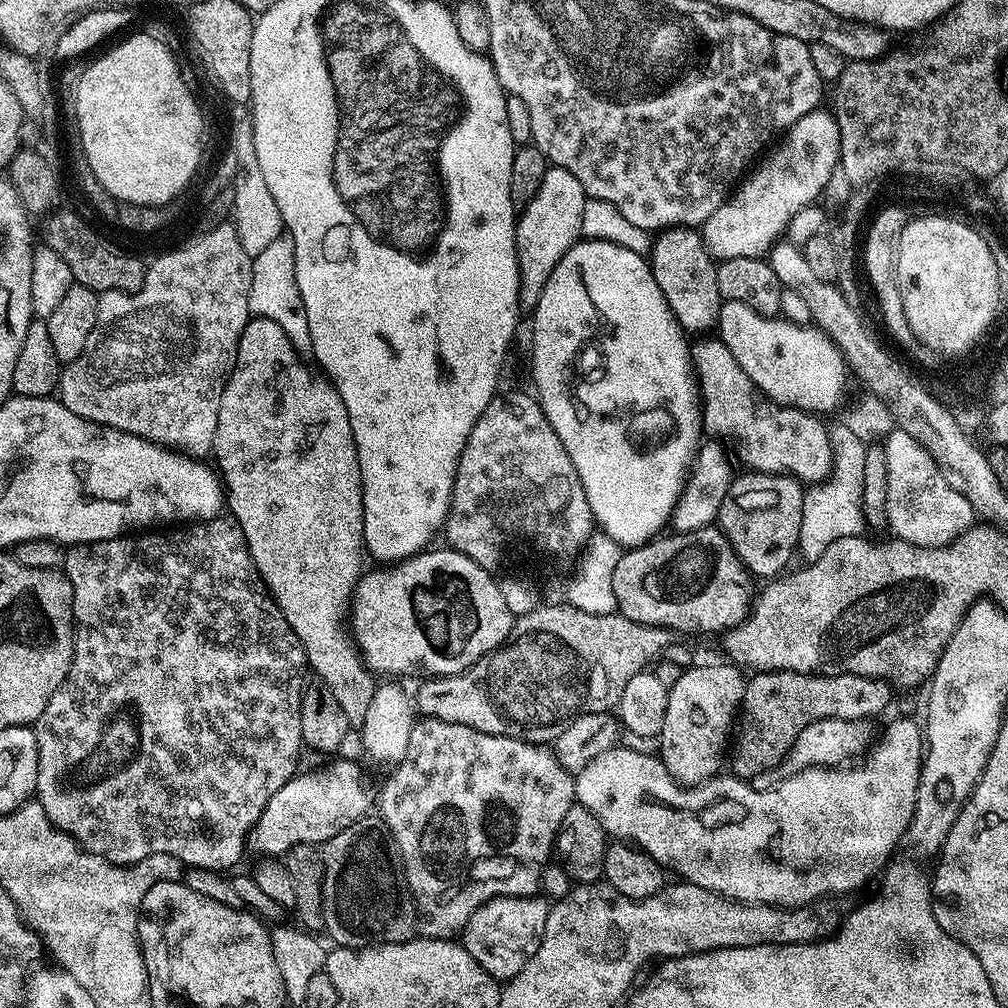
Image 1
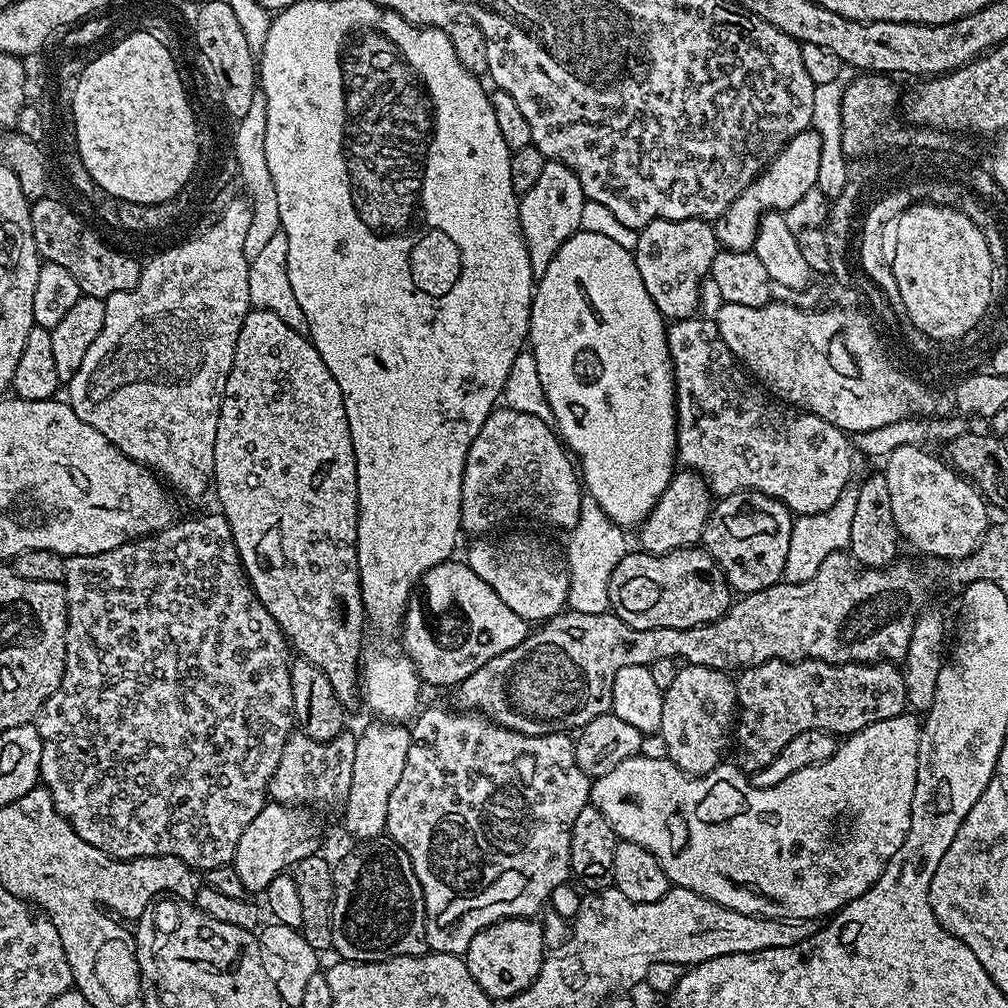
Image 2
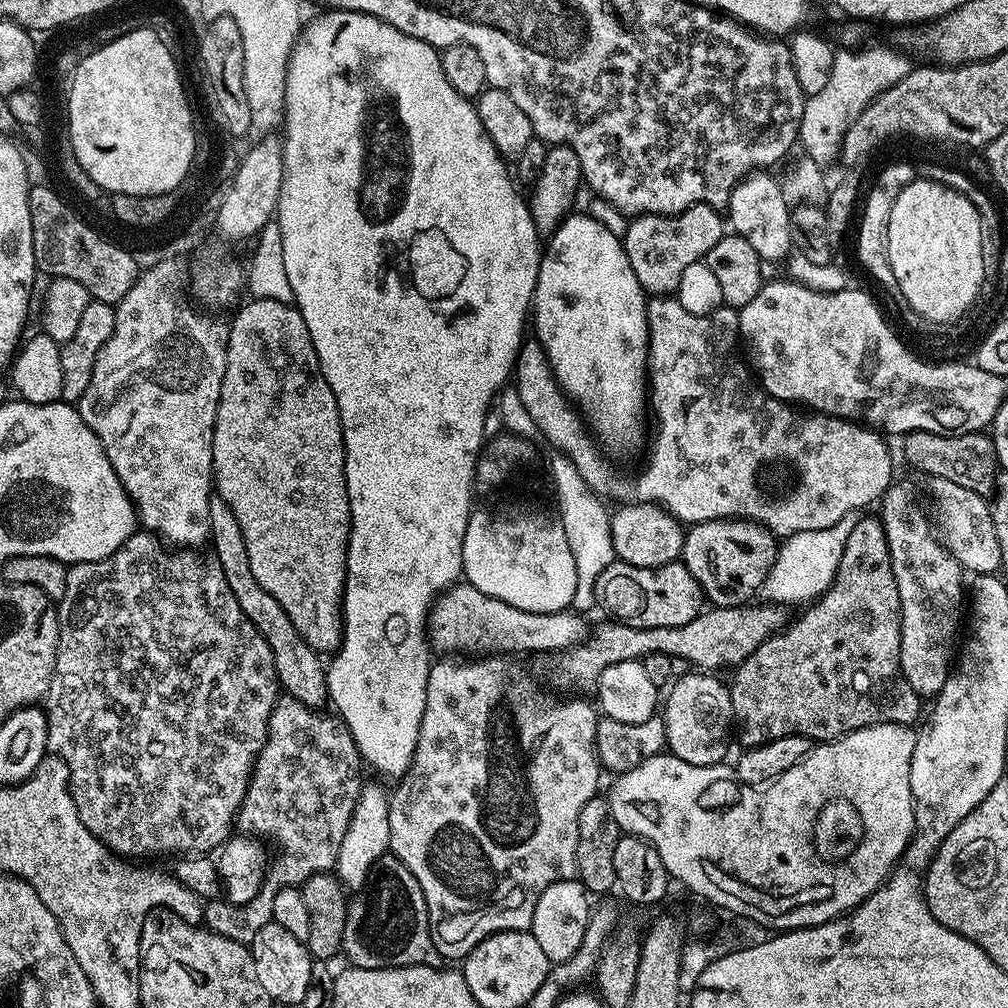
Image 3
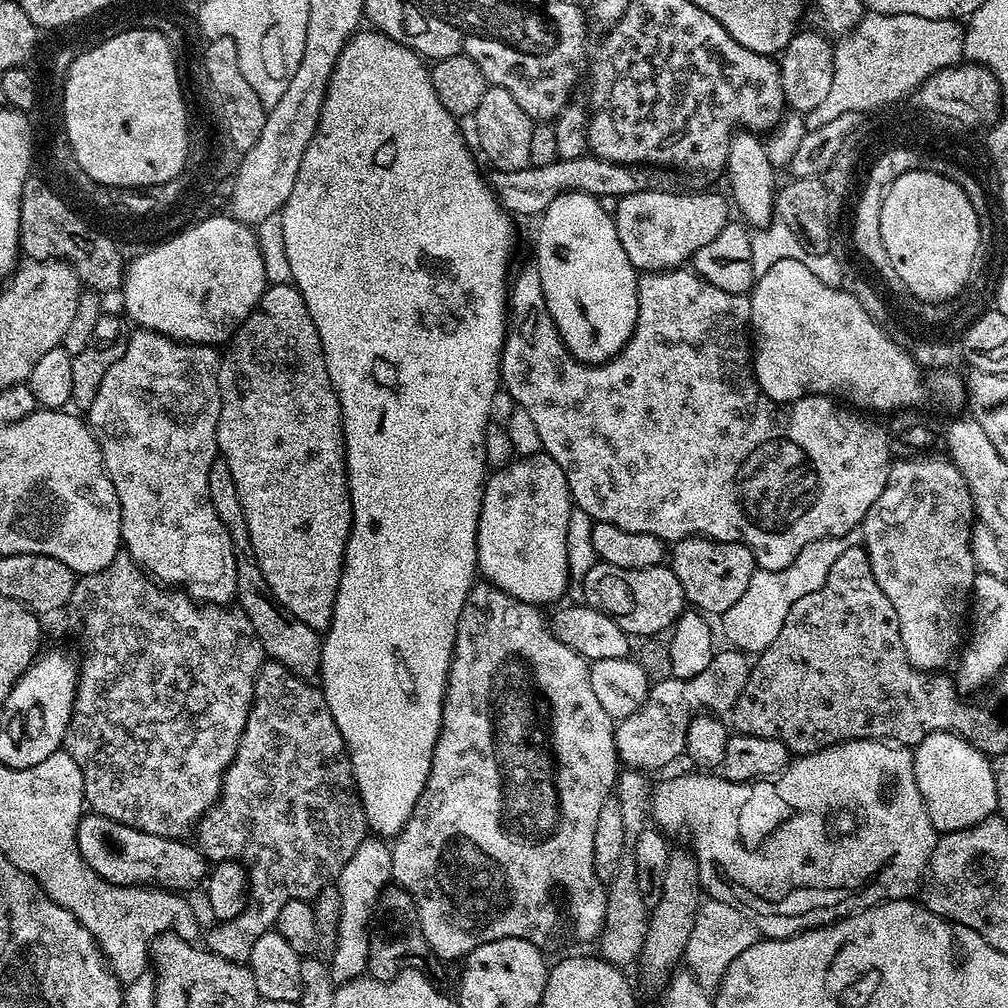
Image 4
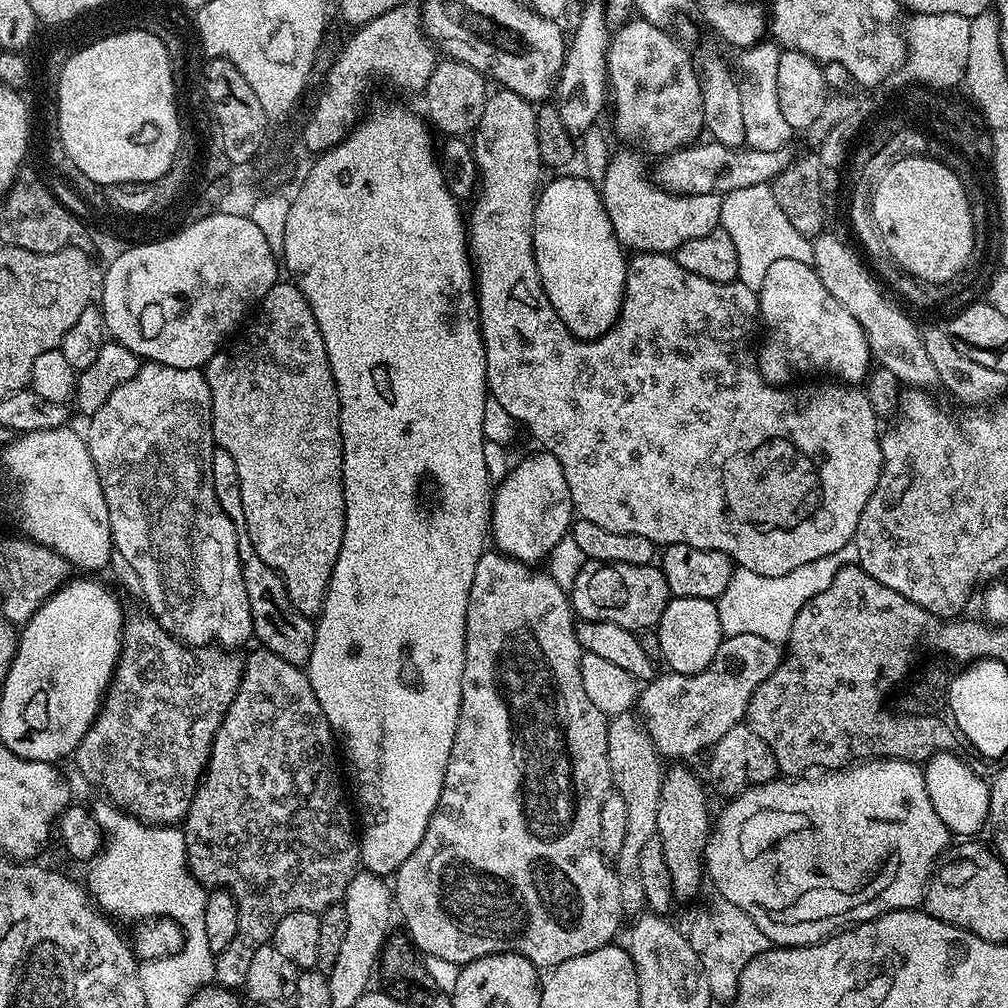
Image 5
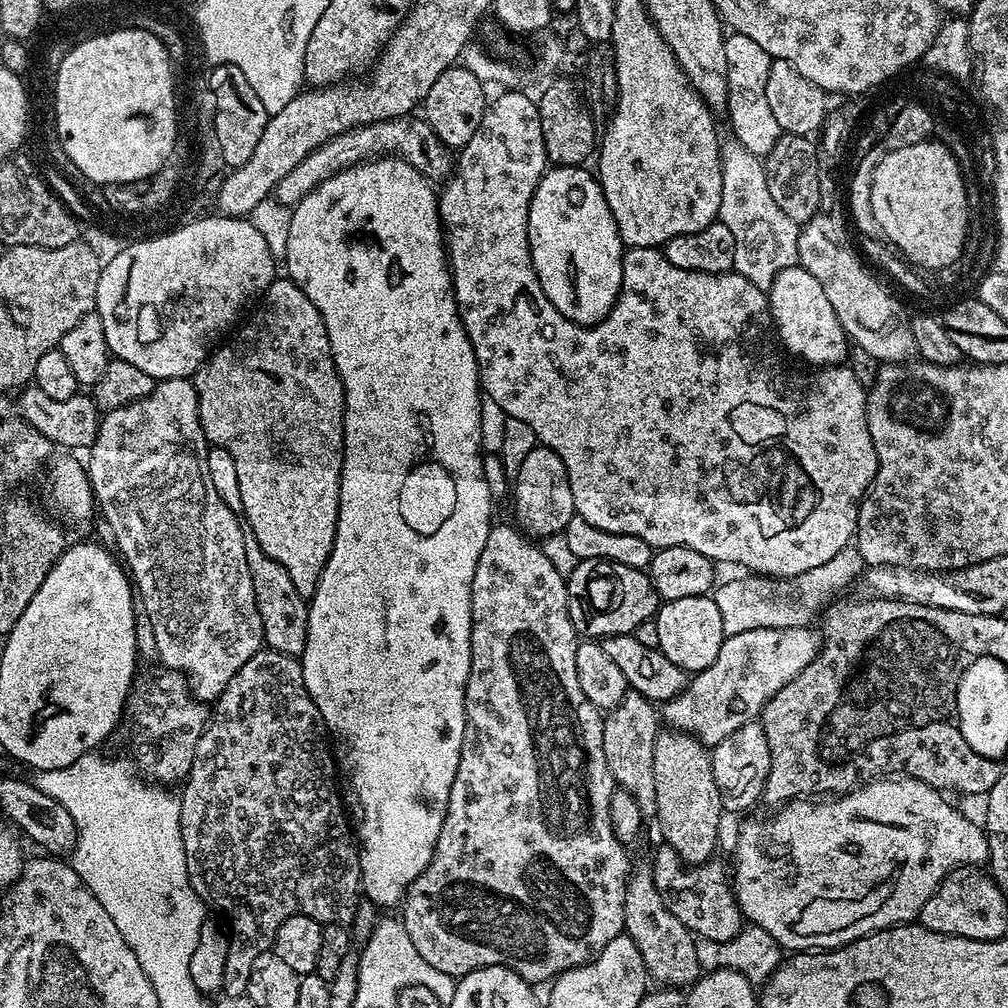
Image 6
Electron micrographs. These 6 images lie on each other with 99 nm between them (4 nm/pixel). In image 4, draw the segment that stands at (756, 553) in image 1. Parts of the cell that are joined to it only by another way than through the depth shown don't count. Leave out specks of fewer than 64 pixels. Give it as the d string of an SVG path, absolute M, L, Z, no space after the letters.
M697 534L677 540L670 548L670 567L684 591L685 601L701 613L723 614L742 598L750 578L758 571L756 557L745 544L734 540L711 540L709 536Z

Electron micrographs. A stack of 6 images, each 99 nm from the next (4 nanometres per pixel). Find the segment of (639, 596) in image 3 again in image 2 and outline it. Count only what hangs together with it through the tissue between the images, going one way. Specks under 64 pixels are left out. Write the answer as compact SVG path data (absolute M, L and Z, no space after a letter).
M703 547L678 548L655 556L643 550L629 551L614 566L608 587L612 615L638 630L693 628L723 616L734 603L724 571Z

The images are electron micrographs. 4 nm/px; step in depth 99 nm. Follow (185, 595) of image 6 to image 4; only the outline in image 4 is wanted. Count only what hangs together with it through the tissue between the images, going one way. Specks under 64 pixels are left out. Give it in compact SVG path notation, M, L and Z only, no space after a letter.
M147 330L133 331L126 354L106 370L94 402L86 409L86 423L98 442L104 469L118 494L123 551L161 585L179 586L197 602L228 606L236 594L236 548L208 497L210 470L218 458L217 367L215 347L186 344Z

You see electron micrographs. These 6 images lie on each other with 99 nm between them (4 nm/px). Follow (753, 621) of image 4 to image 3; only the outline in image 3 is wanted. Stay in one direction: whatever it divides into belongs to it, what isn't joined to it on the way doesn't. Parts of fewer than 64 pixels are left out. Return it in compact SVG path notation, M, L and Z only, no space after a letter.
M849 518L834 522L834 526L826 526L826 530L802 530L787 537L779 545L768 576L764 579L763 599L777 606L804 606L823 596L834 582L838 562L842 562L842 550L846 550L846 538L850 538L850 530L854 530L855 525L856 520Z

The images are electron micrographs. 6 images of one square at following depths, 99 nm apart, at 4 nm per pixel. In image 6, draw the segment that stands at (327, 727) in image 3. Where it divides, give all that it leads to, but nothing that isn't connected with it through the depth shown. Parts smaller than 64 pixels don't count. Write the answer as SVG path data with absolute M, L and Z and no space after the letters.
M265 647L254 654L242 670L230 678L226 690L214 704L214 719L198 738L198 746L194 754L194 762L188 771L188 779L183 781L184 793L179 793L180 825L182 826L182 842L186 850L186 870L190 878L190 886L200 895L205 905L224 912L230 929L230 947L226 954L226 970L224 971L223 995L243 997L250 981L251 967L254 960L263 952L269 951L276 943L278 926L291 916L309 916L319 920L321 925L349 923L352 916L352 899L361 891L360 854L354 832L348 829L348 820L344 817L344 808L340 805L340 792L336 789L336 764L332 761L332 752L324 741L326 729L320 718L318 706L314 706L314 698L306 690L304 670L301 661L295 656L287 656Z

